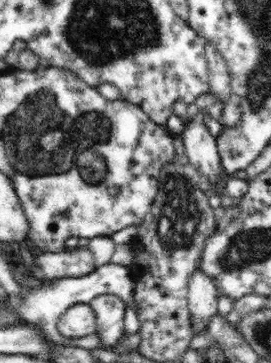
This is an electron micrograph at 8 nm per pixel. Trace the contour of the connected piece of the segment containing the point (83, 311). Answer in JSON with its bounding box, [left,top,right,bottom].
[57,303,96,339]

